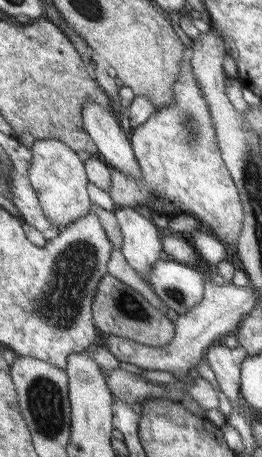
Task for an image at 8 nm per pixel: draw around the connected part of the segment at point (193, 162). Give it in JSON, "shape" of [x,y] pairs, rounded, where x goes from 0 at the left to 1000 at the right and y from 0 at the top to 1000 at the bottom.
{"shape":[[[725,120],[683,144],[683,164],[660,184],[660,199],[660,225],[595,239],[542,276],[508,280],[500,289],[496,302],[508,309],[508,330],[538,372],[538,387],[431,374],[416,427],[447,455],[542,446],[542,451],[565,451],[580,464],[637,473],[645,479],[676,470],[676,464],[721,464],[737,473],[756,473],[782,492],[802,495],[851,532],[901,534],[927,508],[935,453],[905,414],[905,400],[889,396],[847,341],[798,223],[782,214],[771,188],[760,186],[760,175],[744,168]]]}

